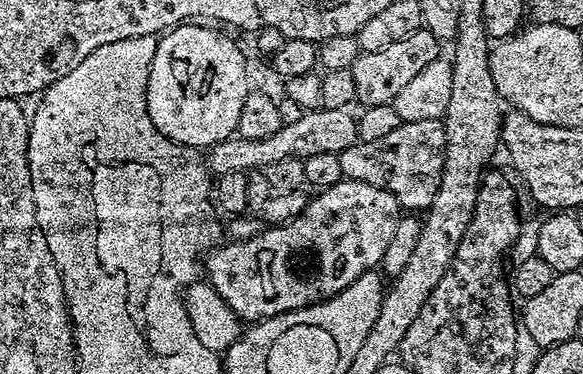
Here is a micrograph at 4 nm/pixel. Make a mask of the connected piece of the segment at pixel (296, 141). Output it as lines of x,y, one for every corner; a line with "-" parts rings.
317,108
305,111
293,123
280,124
277,131
268,137
249,139
232,135
210,146
205,153
205,164
212,174
242,174
250,169
262,170
265,163
285,157
305,158
309,155
340,153
345,147
354,145
359,140
359,126
356,114
350,108
325,109

